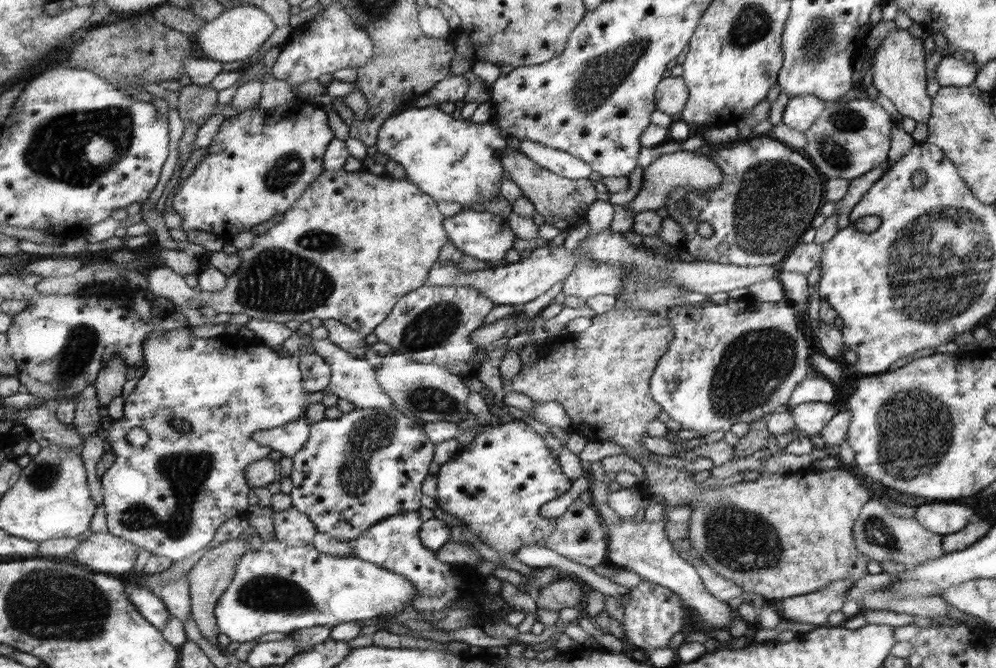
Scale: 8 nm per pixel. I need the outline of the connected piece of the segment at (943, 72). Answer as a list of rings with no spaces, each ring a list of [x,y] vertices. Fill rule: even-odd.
[[[946,55],[936,67],[935,77],[941,86],[970,86],[975,81],[979,66],[965,62],[957,55]]]

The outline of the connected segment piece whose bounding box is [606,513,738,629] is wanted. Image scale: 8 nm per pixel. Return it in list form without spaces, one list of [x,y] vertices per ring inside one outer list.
[[[666,513],[665,517],[660,522],[646,522],[645,520],[642,522],[635,522],[632,518],[622,519],[622,525],[606,525],[609,528],[607,532],[607,563],[635,572],[639,574],[643,580],[665,586],[674,591],[674,594],[677,594],[682,599],[682,602],[685,602],[686,606],[691,608],[691,612],[693,612],[694,616],[696,616],[702,624],[711,626],[711,628],[729,629],[733,619],[738,616],[737,610],[732,608],[728,602],[716,599],[706,589],[704,583],[702,583],[702,579],[700,579],[696,569],[682,559],[678,551],[674,549],[672,541],[669,539],[668,534],[665,533],[665,524],[666,521],[668,521]]]

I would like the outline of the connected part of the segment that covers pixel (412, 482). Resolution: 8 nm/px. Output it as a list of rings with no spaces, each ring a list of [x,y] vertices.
[[[392,407],[391,409],[383,408],[369,408],[369,409],[354,409],[349,413],[343,413],[337,419],[322,419],[318,422],[312,422],[309,428],[309,439],[306,445],[298,452],[293,460],[293,469],[289,477],[292,479],[294,488],[291,490],[290,496],[292,498],[292,506],[303,512],[314,523],[317,532],[329,534],[332,538],[340,542],[350,542],[357,540],[363,532],[367,532],[372,526],[378,524],[385,518],[396,516],[397,514],[404,514],[417,511],[420,508],[420,486],[424,482],[424,478],[430,473],[430,462],[434,456],[434,442],[429,438],[429,435],[424,434],[422,426],[418,426],[416,421],[412,422],[410,418],[406,418],[400,409]]]

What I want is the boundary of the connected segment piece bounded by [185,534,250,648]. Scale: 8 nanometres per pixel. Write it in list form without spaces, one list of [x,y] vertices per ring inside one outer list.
[[[244,534],[236,538],[221,542],[211,548],[200,558],[198,562],[185,574],[189,586],[189,597],[191,598],[191,618],[196,622],[201,634],[208,643],[218,648],[217,635],[219,625],[214,611],[217,600],[227,591],[229,584],[234,578],[238,562],[250,550],[250,545],[246,541]]]

